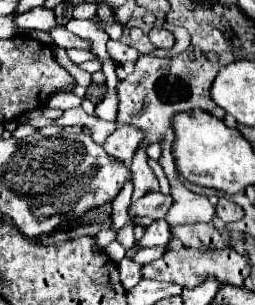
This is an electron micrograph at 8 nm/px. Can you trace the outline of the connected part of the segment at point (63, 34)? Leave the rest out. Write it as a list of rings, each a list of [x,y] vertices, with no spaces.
[[[58,26],[58,28],[50,30],[50,36],[54,38],[56,46],[62,46],[62,48],[80,48],[80,50],[90,50],[92,48],[90,40],[84,40],[84,38],[68,32],[64,26]]]

